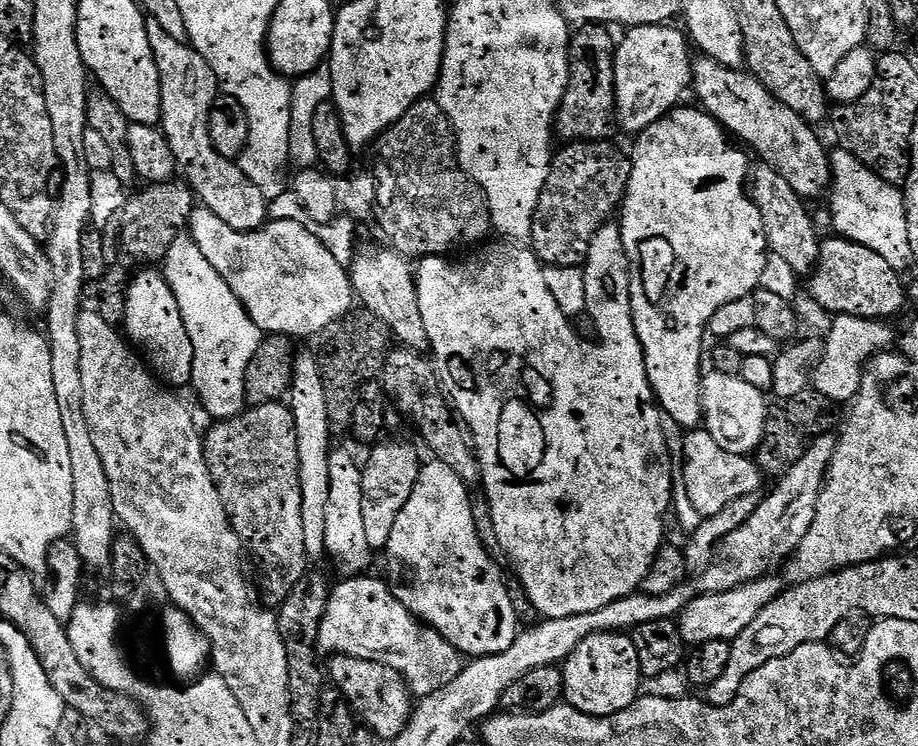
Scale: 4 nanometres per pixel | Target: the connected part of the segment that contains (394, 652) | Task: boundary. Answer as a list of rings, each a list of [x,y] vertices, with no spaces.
[[[368,575],[341,579],[341,584],[331,589],[320,623],[319,647],[356,660],[372,660],[373,665],[384,664],[400,673],[416,698],[434,694],[454,682],[462,667],[462,657],[456,648],[402,606],[383,579],[375,580]]]

